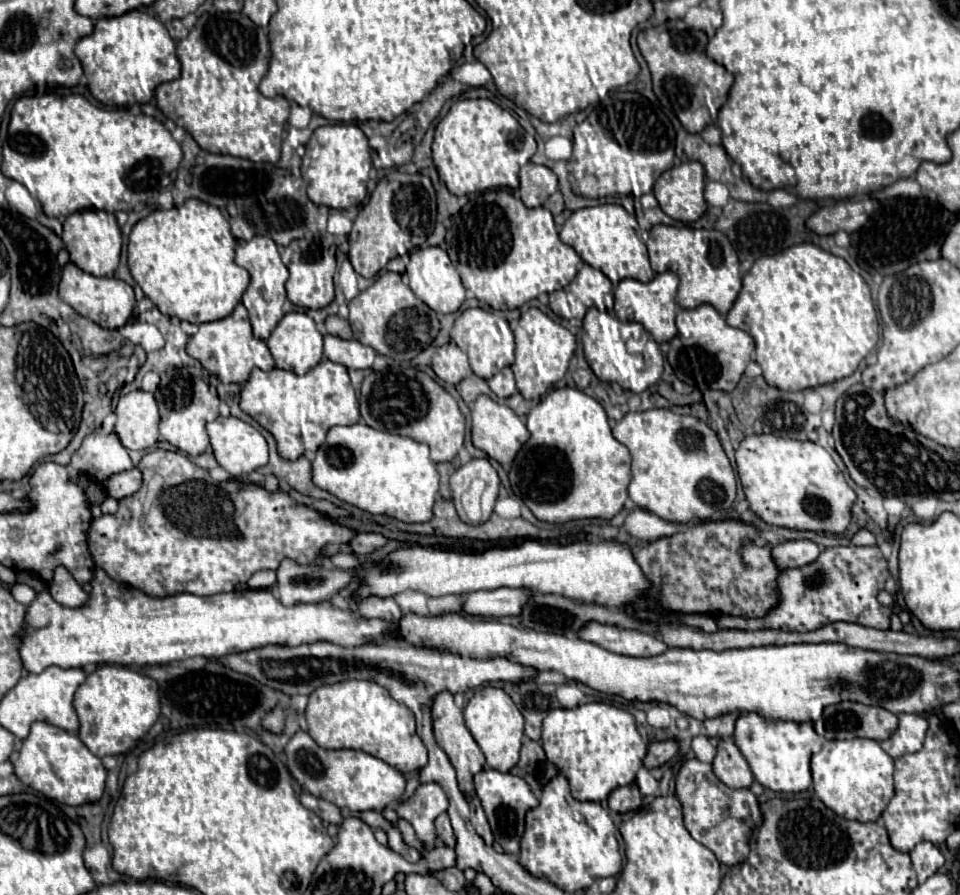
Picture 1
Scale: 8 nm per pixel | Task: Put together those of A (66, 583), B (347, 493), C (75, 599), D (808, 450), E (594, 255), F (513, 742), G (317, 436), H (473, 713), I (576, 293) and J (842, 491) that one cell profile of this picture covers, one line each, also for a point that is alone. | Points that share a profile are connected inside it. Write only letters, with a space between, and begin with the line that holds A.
A C
B
D J
E
F H
G
I

